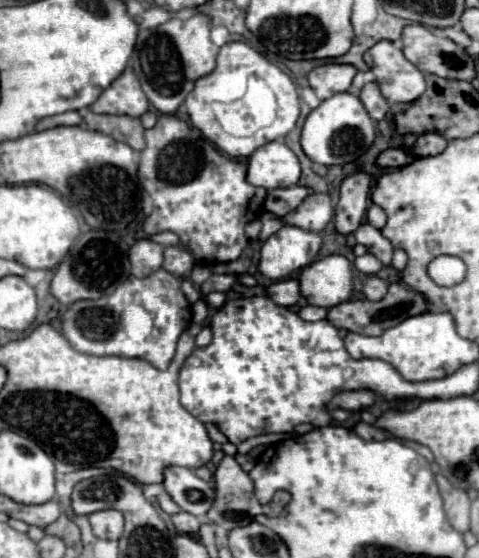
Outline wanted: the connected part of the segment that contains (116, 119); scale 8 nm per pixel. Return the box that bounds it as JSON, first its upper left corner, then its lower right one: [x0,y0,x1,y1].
[84,112,144,152]

